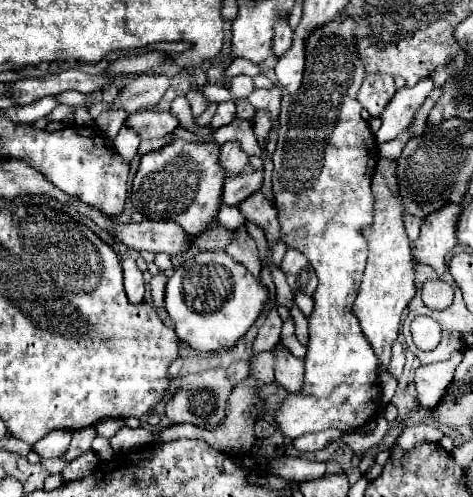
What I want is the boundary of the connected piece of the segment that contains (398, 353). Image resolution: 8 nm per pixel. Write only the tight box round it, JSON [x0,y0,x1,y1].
[387,341,405,381]

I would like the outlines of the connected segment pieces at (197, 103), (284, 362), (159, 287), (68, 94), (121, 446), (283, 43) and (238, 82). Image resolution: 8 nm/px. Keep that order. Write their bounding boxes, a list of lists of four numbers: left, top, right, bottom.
[[187,91,211,117],[273,347,303,393],[149,273,167,307],[57,91,89,105],[109,427,153,451],[273,19,293,57],[229,75,255,101]]

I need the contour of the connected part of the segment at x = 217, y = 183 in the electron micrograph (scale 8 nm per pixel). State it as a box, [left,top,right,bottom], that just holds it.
[131,139,226,235]

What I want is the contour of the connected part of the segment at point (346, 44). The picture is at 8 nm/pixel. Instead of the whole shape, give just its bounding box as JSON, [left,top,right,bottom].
[273,19,377,439]

